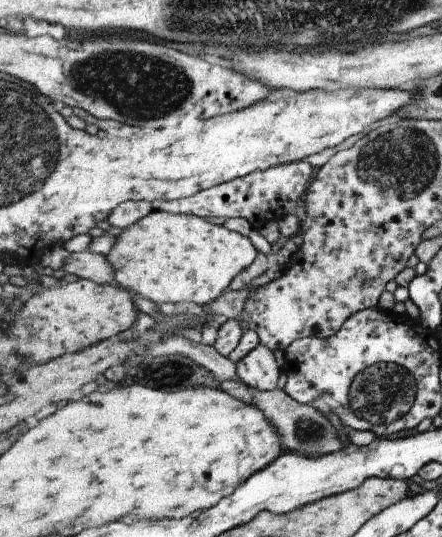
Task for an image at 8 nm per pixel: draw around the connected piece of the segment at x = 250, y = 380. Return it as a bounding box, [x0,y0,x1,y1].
[237,344,285,392]

